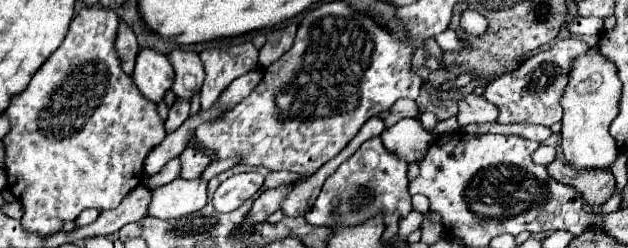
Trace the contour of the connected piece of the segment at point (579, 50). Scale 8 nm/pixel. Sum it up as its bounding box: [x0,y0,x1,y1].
[484,38,588,126]

